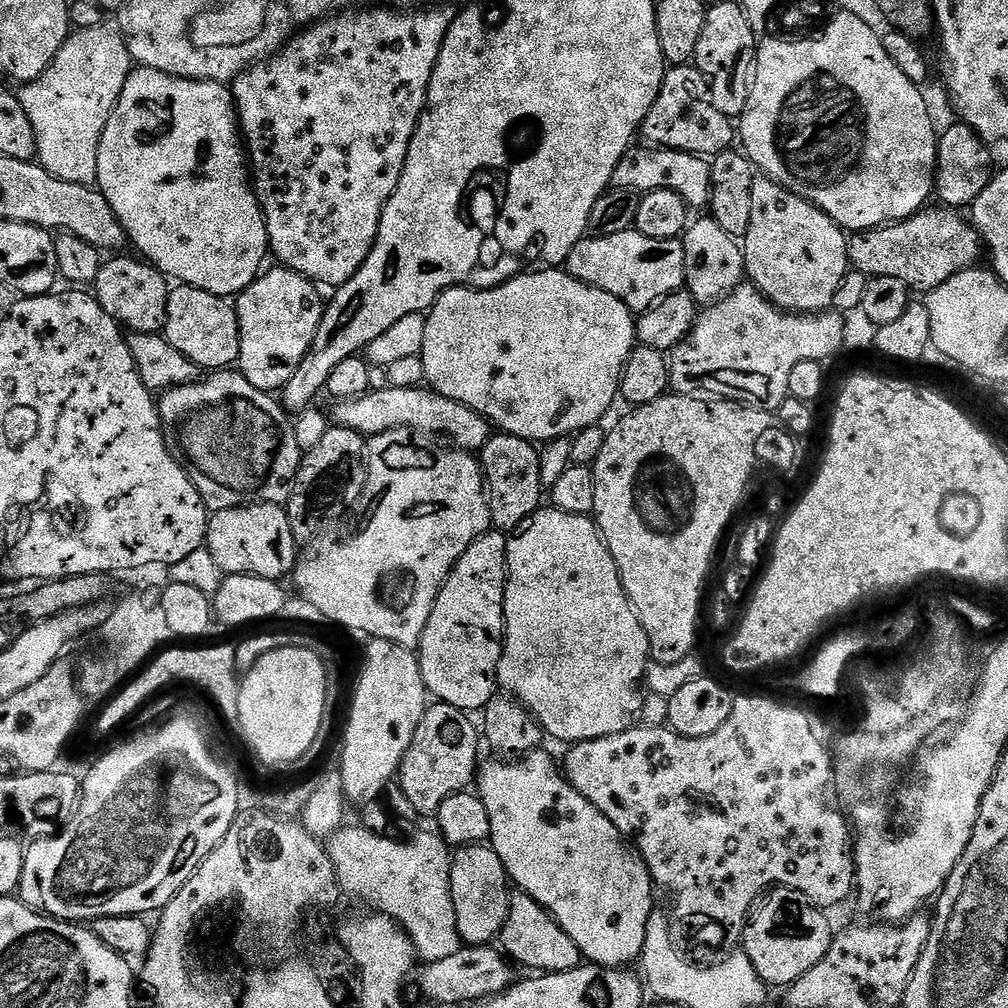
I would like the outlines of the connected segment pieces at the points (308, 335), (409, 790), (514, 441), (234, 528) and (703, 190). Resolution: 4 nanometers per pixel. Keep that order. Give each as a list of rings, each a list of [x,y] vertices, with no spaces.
[[[269,267],[267,271],[257,276],[255,282],[234,300],[236,317],[240,323],[238,370],[248,379],[250,386],[273,394],[284,389],[286,382],[290,382],[290,378],[294,378],[294,370],[298,370],[298,366],[302,366],[302,358],[306,358],[306,354],[314,342],[314,334],[322,322],[326,307],[325,297],[320,297],[321,289],[313,281],[289,268],[275,267],[272,269]]]
[[[436,702],[424,709],[422,722],[418,722],[418,730],[410,742],[410,750],[406,750],[402,758],[398,773],[398,788],[410,800],[410,805],[414,806],[417,817],[433,819],[446,798],[450,798],[455,792],[463,792],[473,787],[478,776],[478,765],[482,760],[482,736],[478,731],[477,721],[475,724],[472,720],[475,719],[469,713],[449,704]]]
[[[508,432],[494,434],[478,453],[480,469],[484,472],[484,490],[488,493],[488,509],[492,528],[505,534],[515,532],[516,527],[540,511],[546,489],[542,482],[540,448],[531,440],[523,440]]]
[[[244,504],[241,508],[231,508],[211,513],[208,522],[206,546],[214,554],[214,562],[222,566],[227,575],[258,575],[274,581],[283,581],[283,576],[291,577],[296,570],[298,538],[290,526],[287,511],[278,504]]]
[[[633,146],[620,159],[611,182],[613,188],[629,188],[638,193],[654,190],[674,190],[688,204],[689,209],[707,209],[712,202],[712,166],[703,156],[679,152],[673,148]]]

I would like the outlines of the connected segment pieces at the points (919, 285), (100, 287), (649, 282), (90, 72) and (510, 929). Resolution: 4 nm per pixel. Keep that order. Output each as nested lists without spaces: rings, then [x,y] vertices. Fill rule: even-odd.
[[[925,206],[910,218],[899,220],[896,224],[884,224],[881,228],[871,228],[865,232],[857,232],[848,242],[848,263],[853,269],[869,278],[902,278],[906,286],[917,293],[927,294],[932,289],[942,286],[954,274],[965,272],[967,268],[977,267],[981,263],[982,241],[975,228],[967,219],[964,220],[959,211],[943,206]]]
[[[120,256],[117,260],[105,259],[101,263],[94,285],[94,295],[102,310],[106,310],[106,314],[110,314],[110,318],[114,318],[121,329],[142,334],[163,333],[168,317],[170,280],[153,264],[135,260],[132,256]]]
[[[635,230],[606,234],[606,238],[585,235],[578,246],[570,250],[566,271],[578,282],[614,294],[633,314],[639,314],[685,287],[686,250],[683,239],[646,238],[646,234]]]
[[[105,22],[94,26],[93,28],[81,28],[73,31],[68,37],[68,41],[62,46],[62,50],[58,50],[58,54],[54,58],[54,62],[50,62],[47,70],[41,74],[40,79],[31,80],[29,84],[23,85],[19,89],[20,105],[22,110],[26,110],[26,118],[30,118],[30,126],[36,135],[36,155],[40,167],[45,168],[50,174],[54,174],[54,178],[62,178],[62,182],[70,182],[71,184],[87,184],[89,186],[96,184],[96,175],[98,174],[98,146],[102,142],[102,134],[106,130],[106,122],[110,122],[110,114],[116,109],[118,98],[122,94],[122,90],[128,81],[128,75],[134,70],[134,61],[130,50],[126,46],[126,38],[122,34],[119,23]]]
[[[517,891],[509,899],[506,922],[498,940],[509,961],[515,962],[521,969],[533,968],[531,971],[536,974],[574,970],[582,963],[578,946],[574,946],[574,942],[544,907],[522,891]]]

